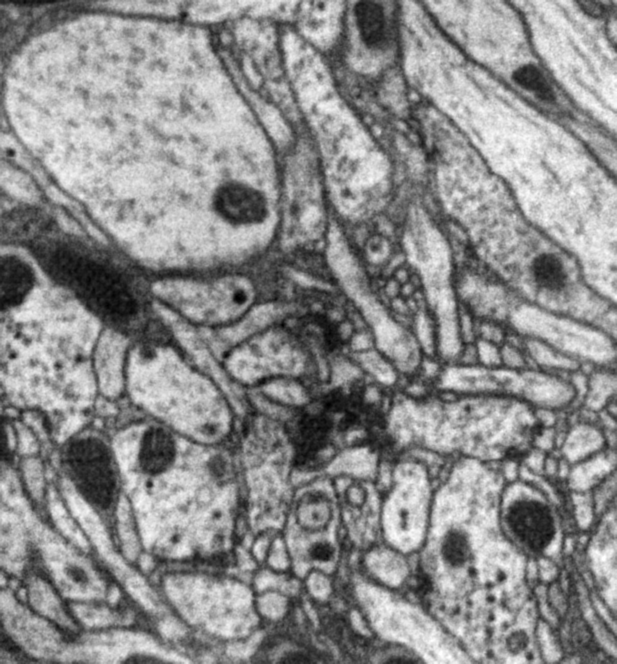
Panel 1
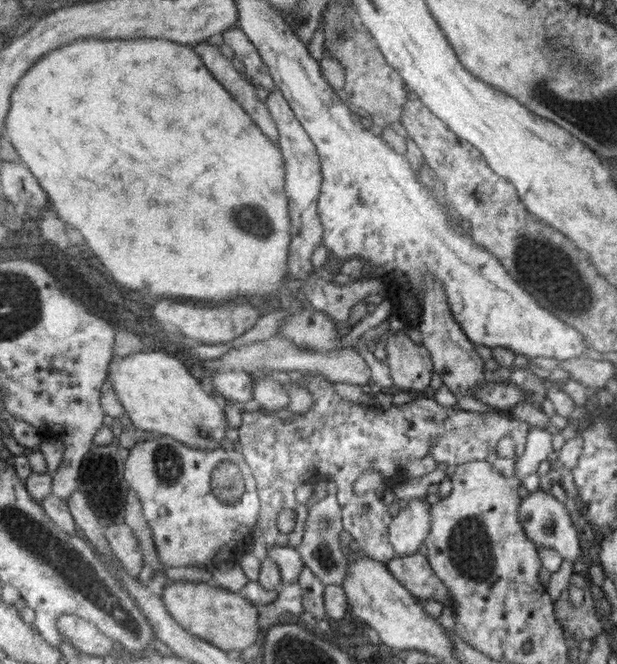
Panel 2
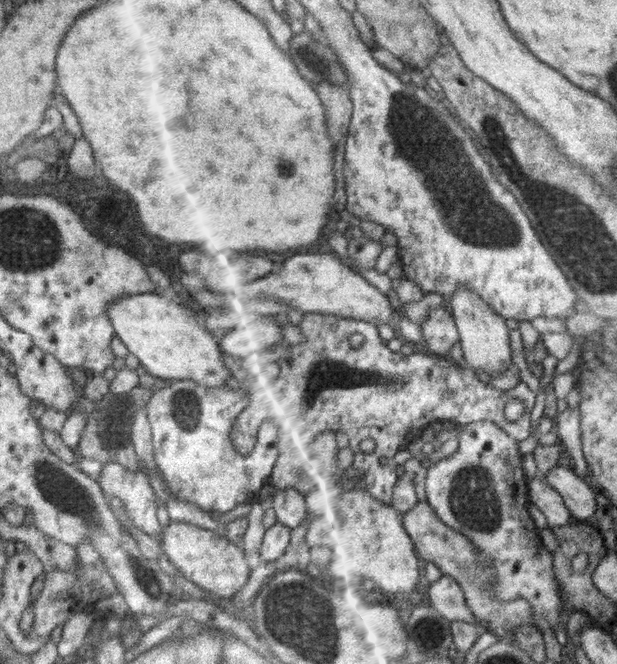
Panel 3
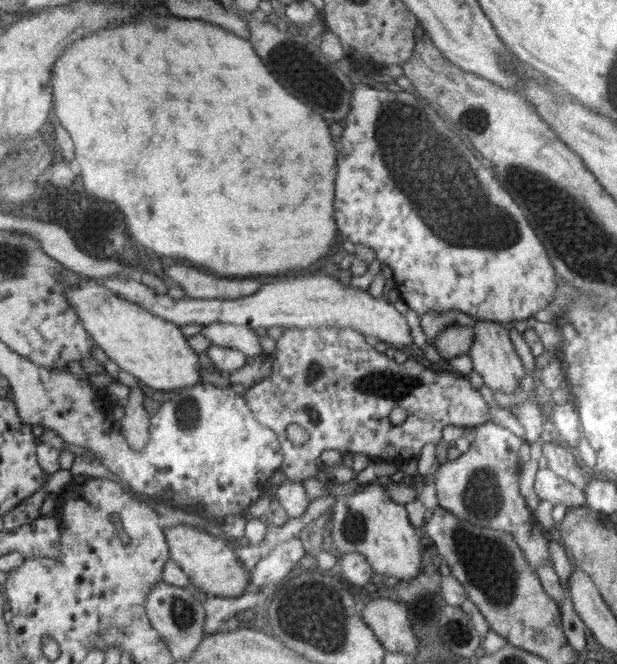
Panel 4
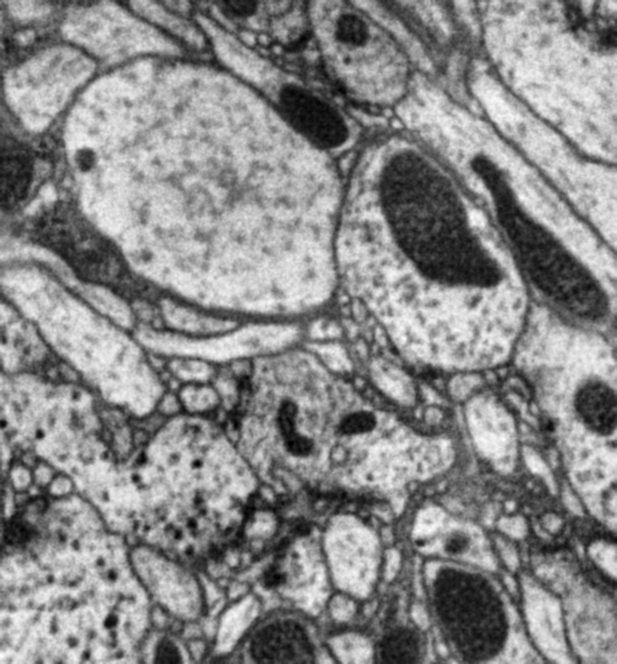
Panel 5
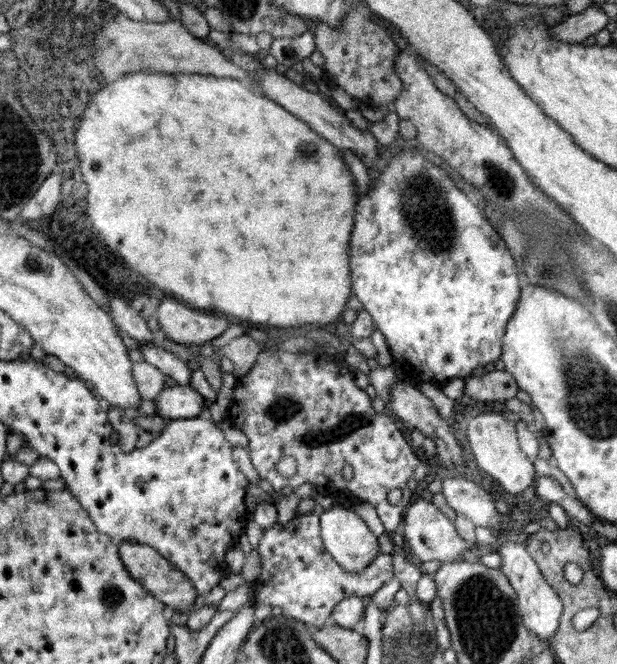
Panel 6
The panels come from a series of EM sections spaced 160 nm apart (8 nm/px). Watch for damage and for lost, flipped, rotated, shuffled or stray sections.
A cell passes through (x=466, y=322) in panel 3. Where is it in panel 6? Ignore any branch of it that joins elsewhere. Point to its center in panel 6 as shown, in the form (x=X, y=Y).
(x=494, y=440)

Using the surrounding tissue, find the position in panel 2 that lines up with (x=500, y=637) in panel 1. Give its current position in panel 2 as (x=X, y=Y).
(x=513, y=639)

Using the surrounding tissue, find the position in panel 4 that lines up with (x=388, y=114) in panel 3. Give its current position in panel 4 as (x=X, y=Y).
(x=372, y=120)

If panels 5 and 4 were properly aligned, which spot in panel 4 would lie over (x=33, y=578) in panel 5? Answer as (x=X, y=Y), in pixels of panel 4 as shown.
(x=58, y=553)

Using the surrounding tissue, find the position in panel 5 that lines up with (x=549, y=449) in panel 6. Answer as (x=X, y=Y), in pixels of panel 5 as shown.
(x=549, y=449)

